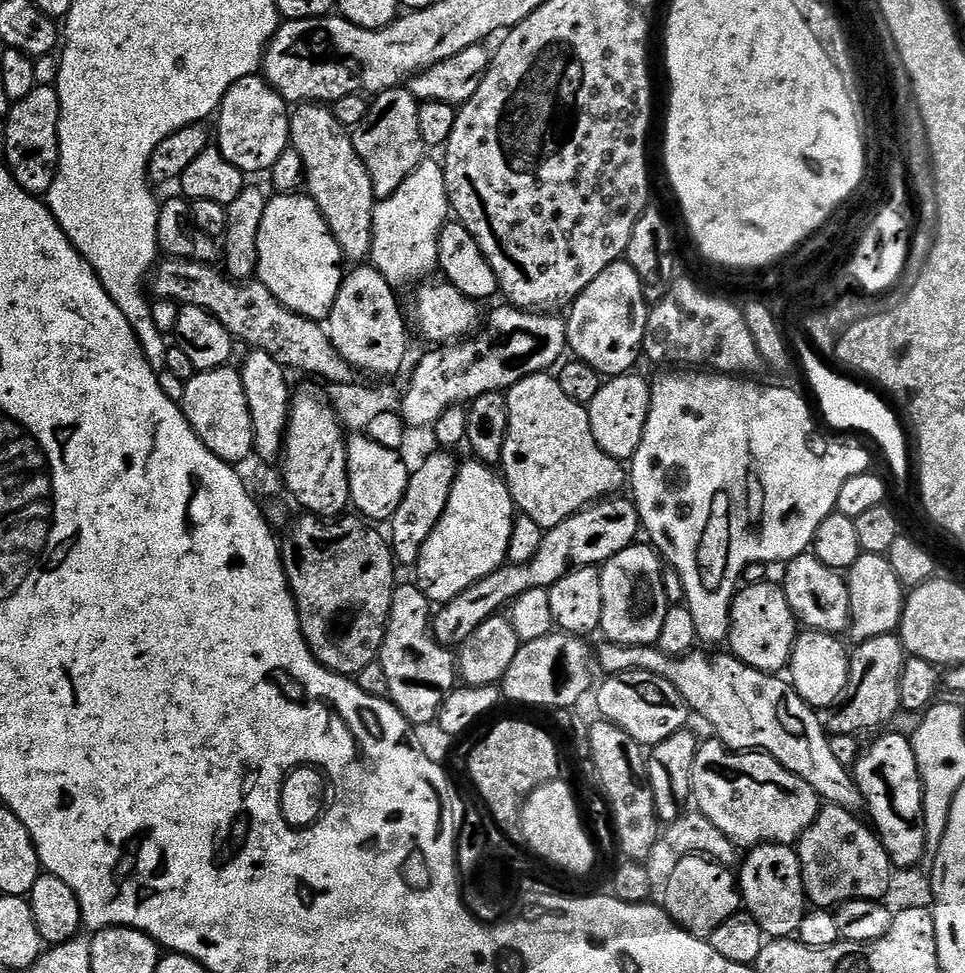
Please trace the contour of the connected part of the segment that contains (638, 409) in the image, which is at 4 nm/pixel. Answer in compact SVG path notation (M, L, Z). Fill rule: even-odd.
M625 374L605 379L598 394L587 404L590 430L598 446L621 462L631 461L644 437L652 401L651 383L637 374Z

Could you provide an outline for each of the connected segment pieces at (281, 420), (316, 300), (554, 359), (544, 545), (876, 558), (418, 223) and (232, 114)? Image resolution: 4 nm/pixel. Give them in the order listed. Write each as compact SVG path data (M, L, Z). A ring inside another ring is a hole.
M251 351L249 358L241 367L243 389L246 390L247 405L250 406L251 424L254 430L255 442L253 453L266 464L276 465L283 457L286 445L288 423L291 420L292 394L288 386L287 369L283 364L265 352Z
M276 194L273 200L269 199L264 205L264 213L260 219L260 227L254 233L254 261L256 260L256 272L259 283L266 286L266 290L270 290L270 294L274 294L274 298L278 298L278 302L282 302L290 310L294 310L298 314L302 314L311 320L323 321L327 317L328 311L334 306L334 298L338 298L338 290L346 275L344 263L344 254L341 252L338 242L334 238L334 234L330 230L330 226L324 221L324 216L320 212L320 207L314 203L311 195L308 194Z
M507 307L494 309L488 316L488 325L484 329L481 327L471 338L437 347L440 348L437 352L428 352L417 362L408 393L398 405L409 429L431 429L452 405L473 402L488 392L503 393L528 376L547 373L552 367L555 369L565 359L568 326L561 317L559 320L536 310Z
M612 498L607 502L589 506L578 515L566 518L558 526L547 529L544 534L544 540L538 546L538 554L534 554L530 558L530 562L525 564L505 563L504 567L499 568L496 572L491 572L485 580L478 581L462 594L458 594L448 604L443 605L437 611L440 613L437 616L435 613L430 620L432 635L436 637L437 643L443 644L449 650L455 649L457 646L464 644L466 638L470 638L470 634L474 634L474 630L478 630L478 626L482 626L482 622L486 622L491 616L497 615L503 609L500 608L503 604L511 605L520 596L526 594L527 591L535 588L549 589L552 585L557 584L565 574L575 568L602 566L607 560L614 558L614 554L618 554L622 550L626 550L631 544L637 543L639 536L636 535L641 535L642 525L640 515L636 513L635 503L628 498L625 498L625 500L616 499L620 498Z
M865 552L860 555L858 562L848 572L850 610L850 633L860 642L870 642L879 636L887 636L895 633L900 626L900 616L904 612L904 601L906 599L906 588L900 582L900 576L894 567L893 561L887 555Z
M432 158L425 159L398 190L390 194L390 198L376 201L376 209L372 211L371 263L397 290L418 283L423 276L437 271L440 231L449 220L450 205L443 167L437 161L435 164Z
M253 74L234 82L220 103L219 116L216 136L220 153L245 174L267 173L290 146L289 105L263 75Z

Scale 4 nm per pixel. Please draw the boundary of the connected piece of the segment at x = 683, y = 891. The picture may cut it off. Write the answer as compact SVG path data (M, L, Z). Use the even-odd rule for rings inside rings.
M681 856L674 874L667 883L666 902L662 906L675 924L692 936L708 940L726 922L726 918L741 911L742 901L737 877L731 867L715 864L705 856Z

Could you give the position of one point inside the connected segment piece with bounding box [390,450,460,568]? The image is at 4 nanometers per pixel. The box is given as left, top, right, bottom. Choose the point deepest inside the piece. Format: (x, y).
(428, 489)

